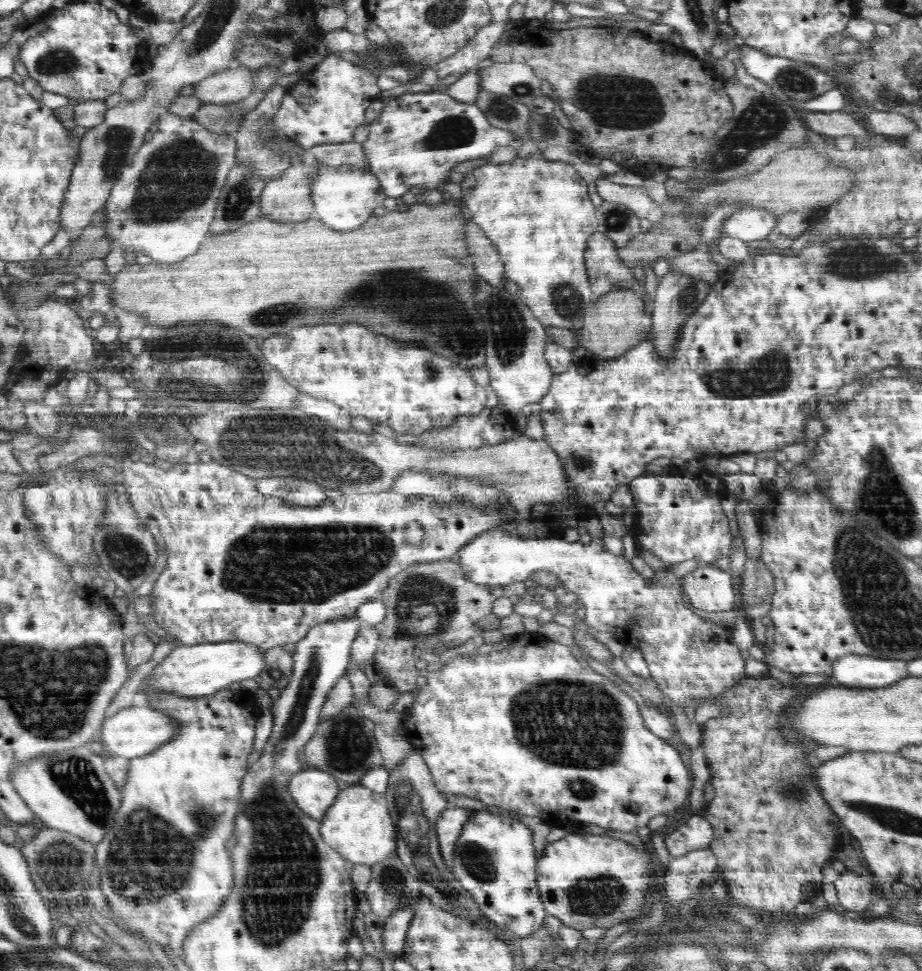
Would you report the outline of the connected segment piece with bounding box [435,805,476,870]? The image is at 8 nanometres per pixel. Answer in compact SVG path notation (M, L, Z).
M449 805L438 818L435 824L437 837L446 868L452 870L452 860L454 858L455 844L458 842L460 833L470 815L476 810Z

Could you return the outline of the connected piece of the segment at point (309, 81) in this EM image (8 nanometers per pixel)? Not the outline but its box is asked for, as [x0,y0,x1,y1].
[272,55,381,149]

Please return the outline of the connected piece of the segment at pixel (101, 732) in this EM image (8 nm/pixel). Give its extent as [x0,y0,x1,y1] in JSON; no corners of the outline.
[97,705,180,758]

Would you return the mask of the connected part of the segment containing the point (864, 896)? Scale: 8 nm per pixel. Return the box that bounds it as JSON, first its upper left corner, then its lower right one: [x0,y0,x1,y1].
[835,870,874,912]

